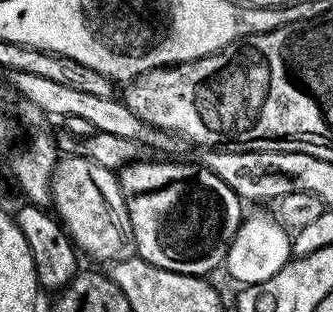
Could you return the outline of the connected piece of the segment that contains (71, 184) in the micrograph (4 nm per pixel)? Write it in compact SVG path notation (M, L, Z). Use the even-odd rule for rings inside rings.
M60 157L51 177L51 202L67 235L84 255L104 264L128 257L133 246L131 221L116 171L101 168L101 164L93 164L88 158Z

